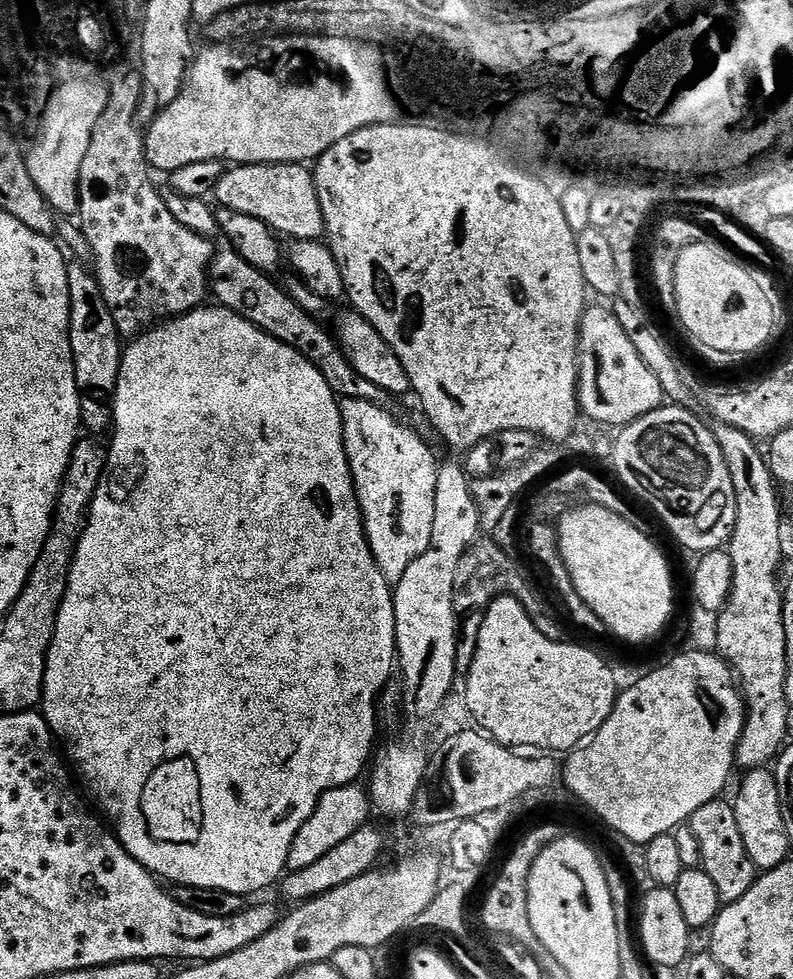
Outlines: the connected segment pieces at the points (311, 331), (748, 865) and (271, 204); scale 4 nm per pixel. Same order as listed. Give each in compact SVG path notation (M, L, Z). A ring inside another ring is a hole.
M229 250L229 252L217 251L212 257L210 292L213 297L217 296L220 299L217 301L223 307L236 312L242 318L246 318L251 324L258 326L263 332L270 334L278 342L298 350L298 354L305 356L324 375L330 390L334 390L334 394L340 400L365 400L381 406L387 405L390 400L388 392L382 390L382 386L374 386L374 382L368 381L367 378L362 378L362 374L358 374L358 370L354 370L354 366L350 366L350 362L340 348L340 343L337 342L335 335L329 329L327 332L320 325L323 323L317 317L306 314L306 310L302 310L302 306L298 306L298 302L294 302L294 298L290 298L290 294L277 281L275 284L272 279L273 277L269 273L260 272L259 269L251 265L246 258L242 258L235 250Z
M717 798L706 802L692 815L690 826L694 830L694 838L698 838L700 851L700 867L714 881L718 890L721 905L733 904L756 885L758 869L756 863L746 854L746 842L742 842L742 830L738 830L736 809L724 798Z
M241 164L229 167L216 183L215 203L221 208L260 219L281 237L293 236L296 242L323 241L326 233L316 177L306 169L304 164Z

